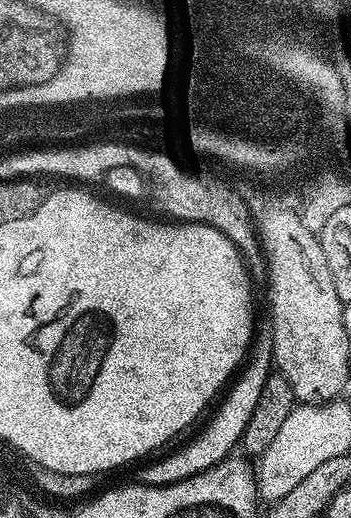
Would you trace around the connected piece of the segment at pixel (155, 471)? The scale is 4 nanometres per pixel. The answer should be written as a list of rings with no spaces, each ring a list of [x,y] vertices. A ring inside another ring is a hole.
[[[268,321],[261,322],[256,328],[252,337],[253,343],[250,348],[251,359],[241,368],[233,383],[223,396],[224,401],[217,409],[214,417],[208,425],[186,446],[174,455],[168,455],[156,463],[144,468],[139,482],[143,485],[171,485],[174,482],[183,481],[200,471],[207,470],[223,458],[229,456],[242,440],[244,428],[247,421],[252,417],[256,409],[257,400],[263,393],[266,381],[272,374],[274,367],[274,333]]]

